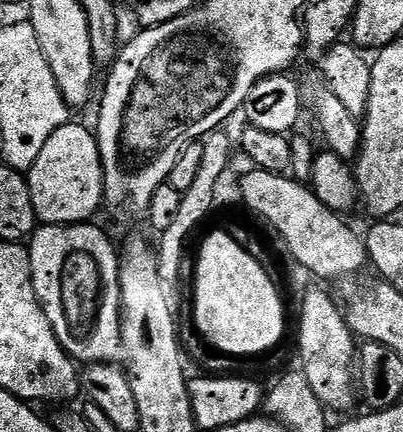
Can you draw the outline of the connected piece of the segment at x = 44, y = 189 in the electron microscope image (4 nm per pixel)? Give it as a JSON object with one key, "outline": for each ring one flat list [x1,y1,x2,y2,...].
{"outline":[[76,122,61,126,45,142,37,162,26,173,27,185,33,198,35,215,43,224,81,224,92,219,103,198,103,163,99,157,99,142,94,131,82,128]]}

